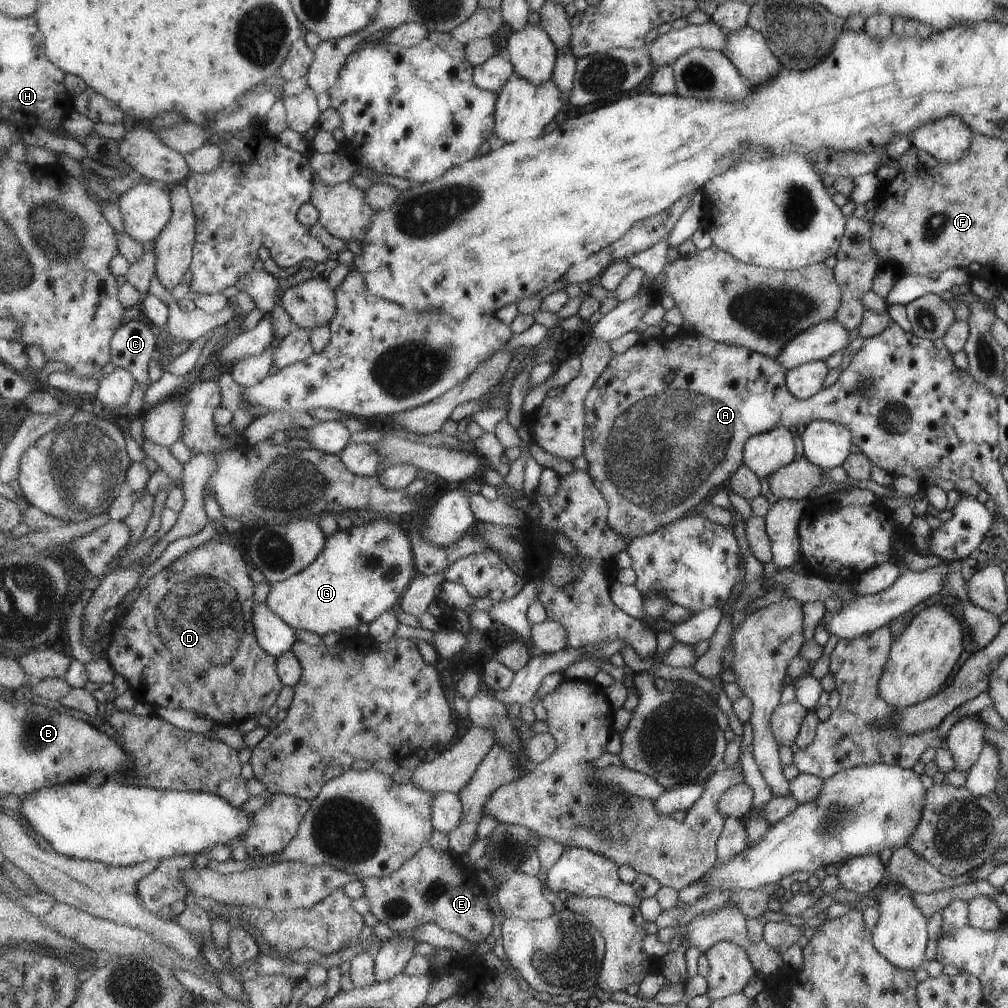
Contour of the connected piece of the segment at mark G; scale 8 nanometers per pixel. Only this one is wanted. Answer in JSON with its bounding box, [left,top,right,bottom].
[267,519,416,636]

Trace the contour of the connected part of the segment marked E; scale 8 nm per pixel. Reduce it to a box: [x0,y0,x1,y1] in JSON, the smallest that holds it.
[361,844,493,943]

